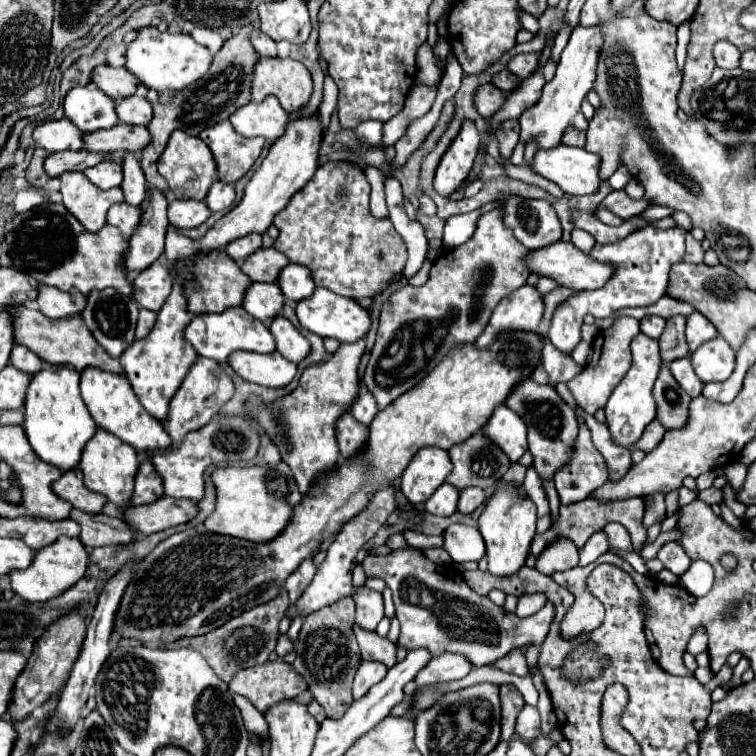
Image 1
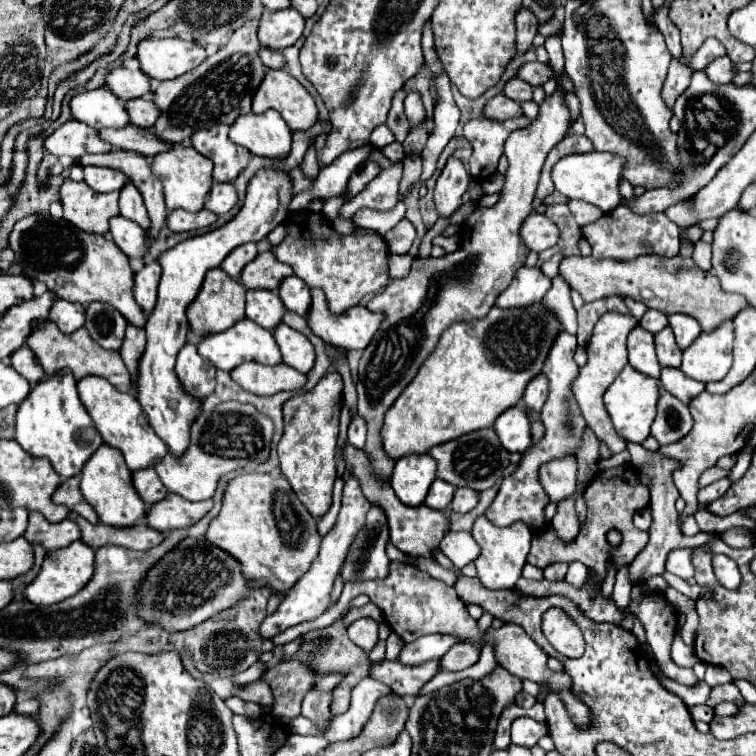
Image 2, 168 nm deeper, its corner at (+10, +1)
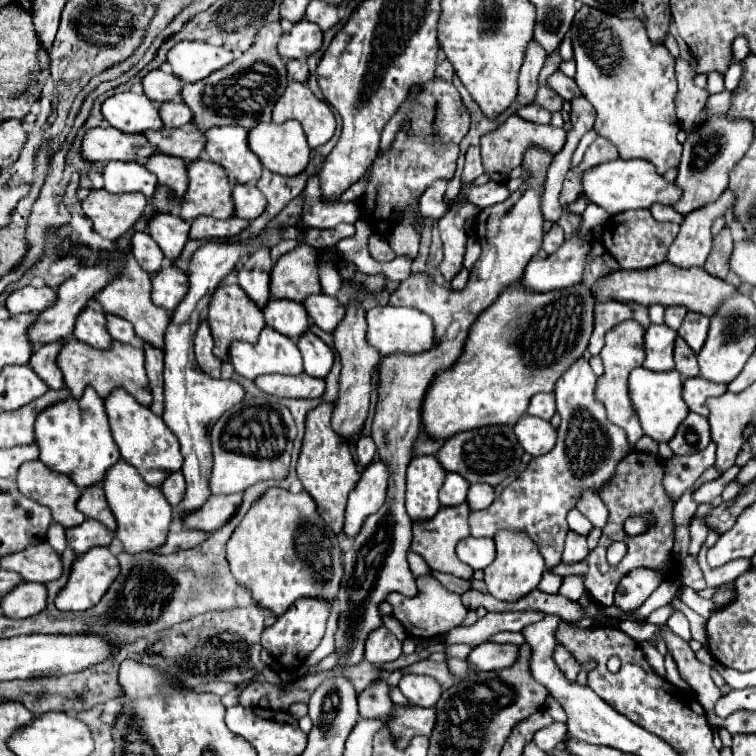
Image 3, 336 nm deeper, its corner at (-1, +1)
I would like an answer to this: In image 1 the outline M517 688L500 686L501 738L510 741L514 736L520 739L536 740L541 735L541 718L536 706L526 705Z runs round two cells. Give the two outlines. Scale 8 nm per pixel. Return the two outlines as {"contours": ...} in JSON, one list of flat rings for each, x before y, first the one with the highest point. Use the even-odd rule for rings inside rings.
{"contours":[[[511,685,500,686,501,701,501,738,510,741,516,735,516,720,526,705,517,688]],[[525,705,516,720,516,737,520,739,536,740,541,735,541,718,536,706]]]}

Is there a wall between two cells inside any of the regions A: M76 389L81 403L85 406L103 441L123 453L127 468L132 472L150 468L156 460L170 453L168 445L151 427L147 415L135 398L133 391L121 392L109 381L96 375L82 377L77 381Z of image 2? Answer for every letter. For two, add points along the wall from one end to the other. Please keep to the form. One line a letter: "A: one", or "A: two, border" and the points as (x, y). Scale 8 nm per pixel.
A: one

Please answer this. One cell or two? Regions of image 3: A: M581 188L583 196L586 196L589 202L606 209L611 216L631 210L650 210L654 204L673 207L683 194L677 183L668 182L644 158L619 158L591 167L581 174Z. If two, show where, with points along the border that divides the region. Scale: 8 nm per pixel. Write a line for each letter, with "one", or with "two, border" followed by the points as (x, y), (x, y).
A: one

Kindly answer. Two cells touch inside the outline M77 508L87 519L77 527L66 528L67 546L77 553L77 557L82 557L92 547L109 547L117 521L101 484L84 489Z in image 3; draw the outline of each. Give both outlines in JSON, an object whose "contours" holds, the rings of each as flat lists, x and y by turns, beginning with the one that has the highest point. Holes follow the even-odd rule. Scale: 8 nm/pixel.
{"contours":[[[101,484,91,485,84,489,82,496,78,499,77,508,87,518,96,519,103,523,109,531,115,532,117,521,107,503]],[[85,519,77,527,66,528,67,546,82,557,92,547,109,547,114,533,96,519]]]}

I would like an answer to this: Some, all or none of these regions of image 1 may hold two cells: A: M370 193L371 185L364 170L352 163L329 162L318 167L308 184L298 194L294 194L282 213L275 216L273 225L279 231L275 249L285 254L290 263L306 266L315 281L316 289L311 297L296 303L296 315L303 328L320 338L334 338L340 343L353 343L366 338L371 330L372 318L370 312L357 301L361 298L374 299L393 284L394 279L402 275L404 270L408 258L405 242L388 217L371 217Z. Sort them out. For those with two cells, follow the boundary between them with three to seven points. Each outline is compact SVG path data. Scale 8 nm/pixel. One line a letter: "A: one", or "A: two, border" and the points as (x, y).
A: two, border (316, 287), (321, 286), (356, 301)

